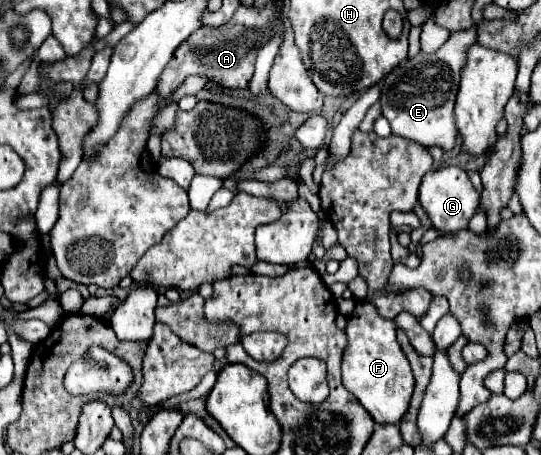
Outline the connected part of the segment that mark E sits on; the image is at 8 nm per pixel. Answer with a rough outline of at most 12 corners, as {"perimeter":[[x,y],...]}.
{"perimeter":[[475,26],[381,84],[393,134],[453,150]]}

